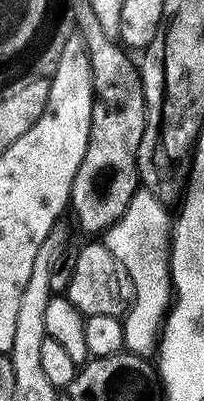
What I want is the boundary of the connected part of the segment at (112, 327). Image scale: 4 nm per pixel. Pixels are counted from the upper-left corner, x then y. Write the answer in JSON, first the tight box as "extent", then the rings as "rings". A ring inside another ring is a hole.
{"extent":[85,188,176,360],"rings":[[[141,188],[134,197],[130,209],[122,216],[121,221],[110,230],[104,244],[116,257],[118,264],[122,266],[125,274],[139,289],[138,305],[140,303],[140,317],[127,316],[122,322],[119,318],[91,317],[86,322],[85,338],[88,339],[88,351],[91,358],[115,357],[117,353],[127,352],[143,360],[153,360],[160,348],[160,336],[165,320],[173,306],[173,298],[176,290],[174,281],[171,279],[170,243],[172,240],[172,217],[169,217],[165,204],[154,193]]]}

